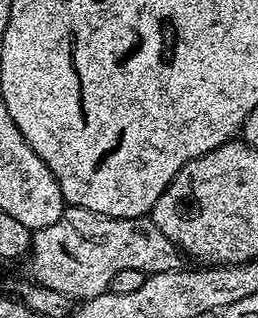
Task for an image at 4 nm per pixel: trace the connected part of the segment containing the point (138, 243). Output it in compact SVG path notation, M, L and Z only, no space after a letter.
M64 208L63 217L49 227L41 227L31 234L30 280L53 291L61 291L76 302L108 292L117 271L132 269L144 275L164 273L180 268L180 249L146 217L110 217L93 211Z

